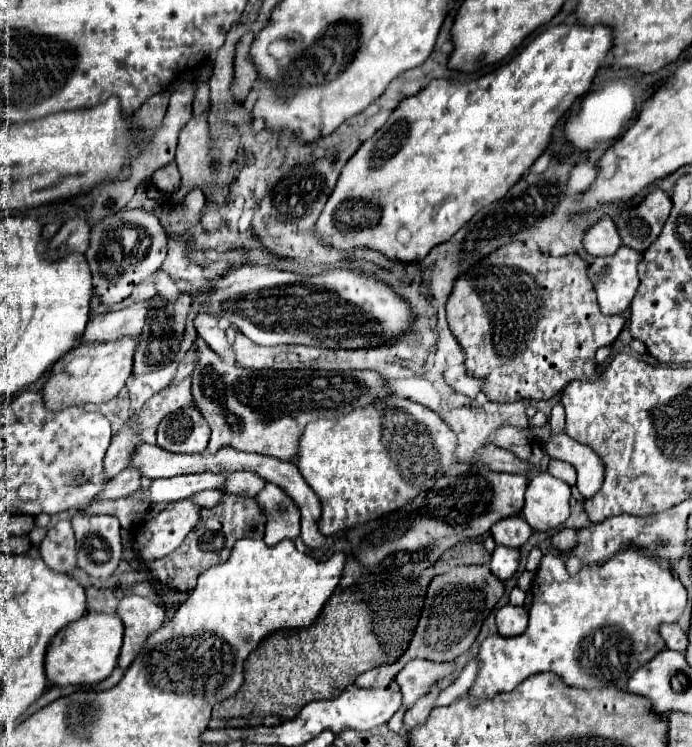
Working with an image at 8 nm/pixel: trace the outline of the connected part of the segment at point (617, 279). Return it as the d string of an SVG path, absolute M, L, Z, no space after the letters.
M620 246L612 256L600 256L590 264L590 280L598 294L602 314L622 314L638 292L638 262L642 254Z

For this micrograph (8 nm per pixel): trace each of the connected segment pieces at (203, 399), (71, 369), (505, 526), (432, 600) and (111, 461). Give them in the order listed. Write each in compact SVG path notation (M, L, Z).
M198 338L198 366L192 372L192 396L196 408L202 412L206 422L212 428L212 438L208 452L216 452L224 446L232 446L244 452L258 452L266 456L274 456L280 460L292 460L298 452L298 436L304 426L318 418L332 418L340 414L348 414L358 406L368 406L370 402L388 396L390 392L382 386L382 376L370 370L362 372L326 372L326 370L246 370L238 366L230 366L220 360L216 352L208 348L208 344Z
M122 336L114 342L96 342L96 344L80 344L70 354L62 356L52 368L52 376L44 386L44 400L50 410L66 408L70 404L102 404L112 400L126 384L132 374L134 350L140 342L138 336Z
M512 516L512 518L504 518L498 524L494 524L490 532L496 544L520 548L530 538L532 528L524 522L522 516Z
M454 566L446 574L436 576L428 586L422 616L408 650L394 664L364 672L358 680L354 680L354 686L388 688L394 676L414 658L426 658L430 662L452 662L474 644L482 622L486 620L494 604L502 598L502 594L504 584L502 580L494 578L494 574L490 574L488 566Z
M134 430L132 434L116 434L112 438L112 444L110 444L106 458L104 458L104 468L106 468L106 474L110 478L114 478L124 468L128 468L132 452L136 450L138 444L140 444L140 432L138 430Z

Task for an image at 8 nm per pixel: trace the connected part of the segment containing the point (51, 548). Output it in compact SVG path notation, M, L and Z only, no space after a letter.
M60 520L40 544L40 556L50 570L70 572L76 568L76 542L70 520Z

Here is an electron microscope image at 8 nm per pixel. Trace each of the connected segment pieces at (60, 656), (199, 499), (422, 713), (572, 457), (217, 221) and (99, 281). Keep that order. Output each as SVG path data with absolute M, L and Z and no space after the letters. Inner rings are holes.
M88 612L82 620L60 630L46 652L46 678L56 686L92 686L106 680L118 664L124 624L118 616Z
M206 490L206 492L194 494L192 500L204 508L214 508L214 506L218 506L218 502L222 502L222 492L220 490Z
M434 684L434 686L430 688L430 692L428 692L426 696L422 696L422 698L406 712L406 716L404 716L404 726L406 726L406 730L422 724L422 722L428 718L428 714L430 714L430 710L432 710L432 706L434 706L434 702L436 702L436 698L438 698L440 692L442 692L440 684Z
M550 432L550 436L544 440L544 448L550 458L570 462L576 468L578 472L576 486L584 498L590 498L592 494L598 492L604 478L604 466L602 460L598 460L598 456L594 454L594 450L590 450L590 446L580 444L566 432L558 434Z
M210 200L206 206L206 212L202 216L202 226L206 232L214 232L224 224L224 218L220 214L220 204L216 200Z
M132 208L116 212L100 220L90 234L90 246L86 250L86 260L92 270L94 290L100 298L100 304L112 306L126 300L134 286L150 278L160 270L166 258L166 234L158 218L144 208Z

